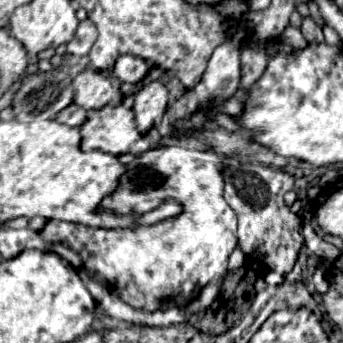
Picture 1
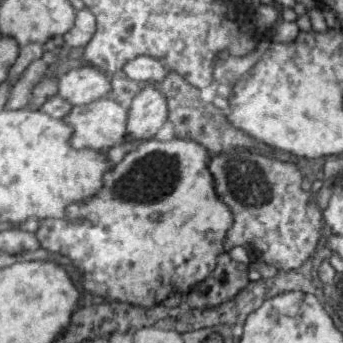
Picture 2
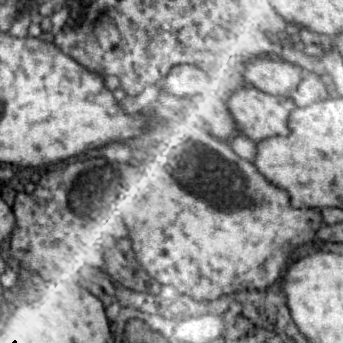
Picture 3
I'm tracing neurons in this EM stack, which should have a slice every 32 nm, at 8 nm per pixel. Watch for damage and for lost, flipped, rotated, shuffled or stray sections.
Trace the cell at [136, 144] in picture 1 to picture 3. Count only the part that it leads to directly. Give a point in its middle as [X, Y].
[259, 115]

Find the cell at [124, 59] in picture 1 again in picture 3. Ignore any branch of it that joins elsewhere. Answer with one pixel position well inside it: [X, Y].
[185, 81]

